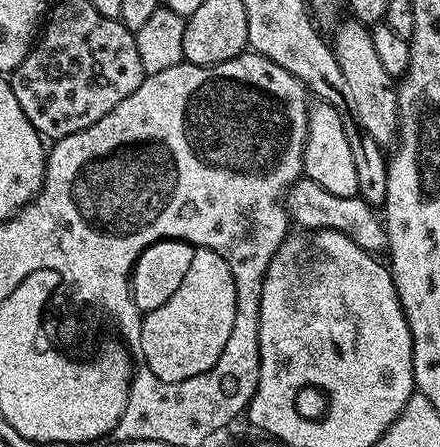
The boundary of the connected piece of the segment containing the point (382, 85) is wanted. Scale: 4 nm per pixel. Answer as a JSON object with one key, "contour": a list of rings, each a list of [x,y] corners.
{"contour":[[[345,17],[345,20],[338,25],[333,39],[331,35],[331,46],[335,61],[339,63],[339,69],[343,71],[343,78],[347,81],[347,89],[351,89],[353,112],[359,121],[359,125],[370,139],[382,145],[389,145],[397,138],[397,90],[394,76],[389,75],[387,69],[383,69],[379,57],[375,54],[375,45],[371,41],[369,32],[370,28],[366,24],[360,23],[358,19]]]}

